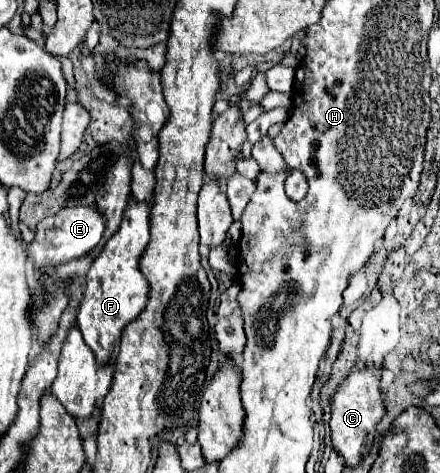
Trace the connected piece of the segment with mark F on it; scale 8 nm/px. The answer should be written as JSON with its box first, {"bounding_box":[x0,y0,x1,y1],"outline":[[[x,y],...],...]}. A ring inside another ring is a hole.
{"bounding_box":[78,198,150,364],"outline":[[[130,198],[128,208],[124,210],[120,230],[106,242],[102,252],[92,262],[86,276],[84,300],[78,308],[78,330],[84,336],[84,342],[92,348],[98,364],[110,364],[116,354],[116,342],[120,340],[124,328],[134,322],[144,306],[148,304],[148,282],[138,270],[138,262],[150,242],[150,210],[144,202]]]}

